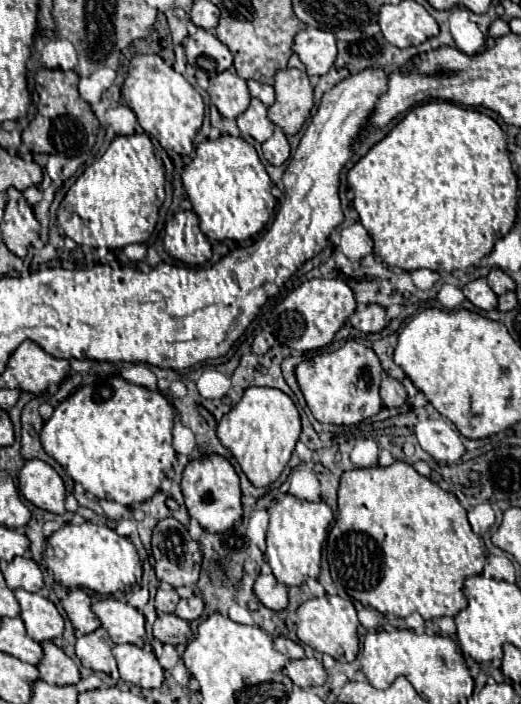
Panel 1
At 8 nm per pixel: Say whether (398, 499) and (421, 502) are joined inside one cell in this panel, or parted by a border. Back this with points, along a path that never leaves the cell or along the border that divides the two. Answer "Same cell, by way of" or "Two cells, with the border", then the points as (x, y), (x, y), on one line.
Same cell, by way of (410, 504)

